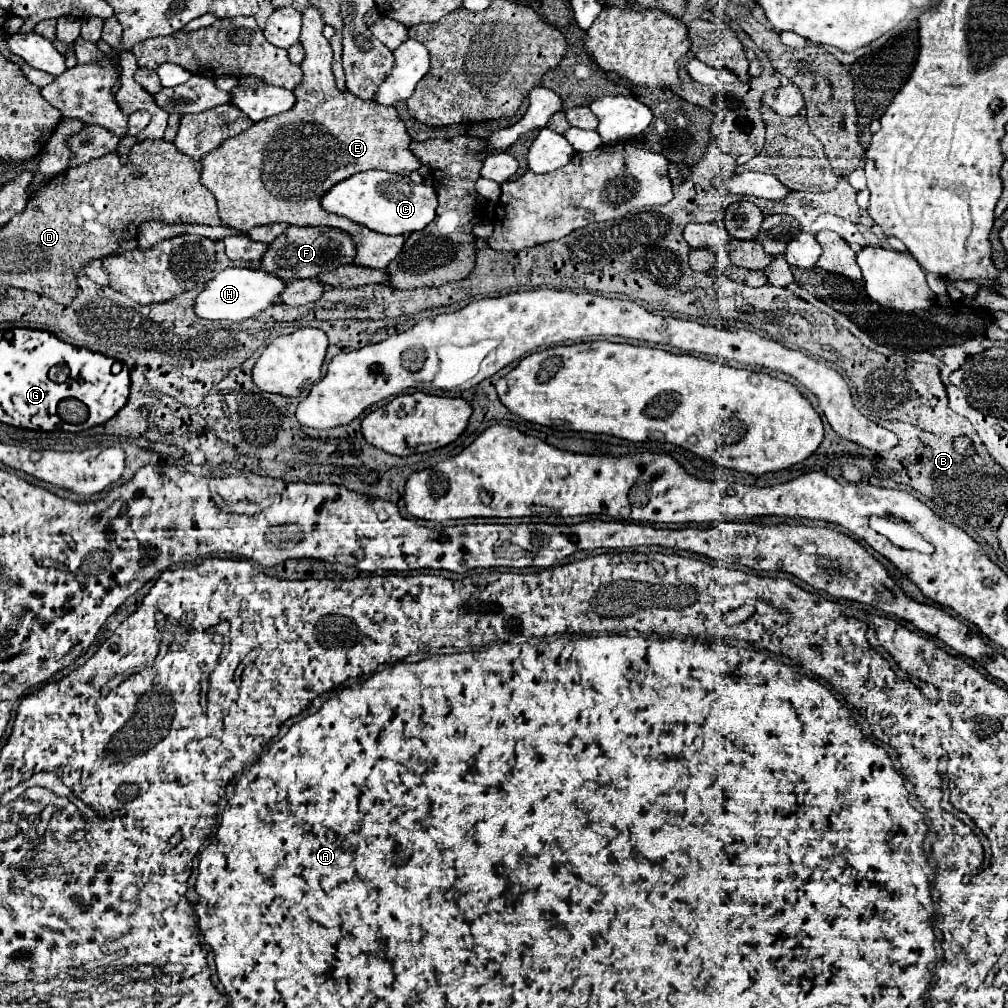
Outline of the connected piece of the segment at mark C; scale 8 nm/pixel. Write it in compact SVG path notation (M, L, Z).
M366 170L350 176L336 186L332 186L322 196L322 208L344 216L356 224L368 226L380 234L412 234L416 230L424 230L436 216L438 198L436 190L430 184L412 184L408 176L390 174L382 170Z

